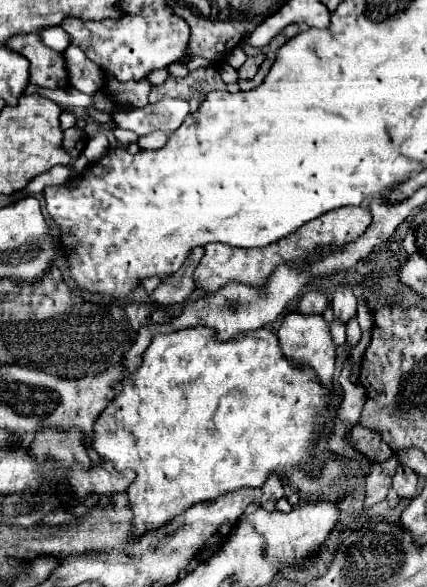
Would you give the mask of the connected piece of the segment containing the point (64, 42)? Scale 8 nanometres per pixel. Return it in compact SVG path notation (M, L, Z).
M45 27L39 31L39 37L43 39L43 43L55 51L65 51L69 45L69 35L63 33L59 27Z

